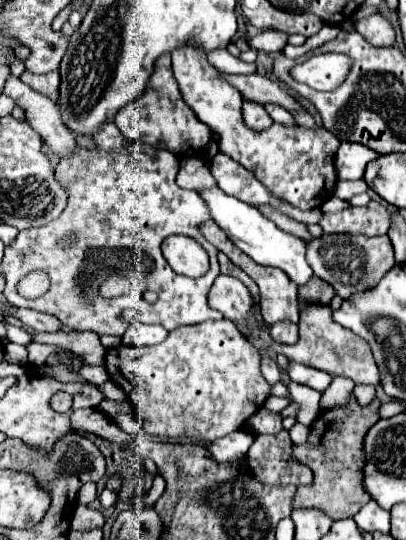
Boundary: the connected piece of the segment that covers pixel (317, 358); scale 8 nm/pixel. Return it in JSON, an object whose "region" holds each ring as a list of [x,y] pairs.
{"region":[[[307,307],[307,311],[301,313],[301,321],[299,321],[299,341],[295,345],[273,343],[271,349],[275,353],[283,353],[287,359],[295,359],[297,363],[321,369],[329,375],[343,375],[353,379],[355,383],[379,385],[381,377],[369,345],[363,339],[359,339],[353,331],[335,323],[331,313],[333,313],[331,307]]]}

